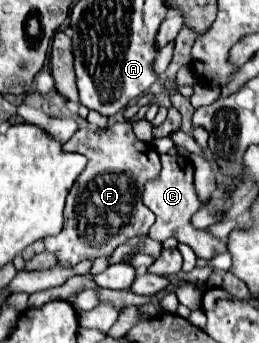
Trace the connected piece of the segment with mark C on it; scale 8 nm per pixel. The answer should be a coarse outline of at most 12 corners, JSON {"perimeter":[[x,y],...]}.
{"perimeter":[[162,154],[142,200],[156,214],[148,236],[174,236],[210,260],[226,244],[192,228],[200,208],[186,156]]}

